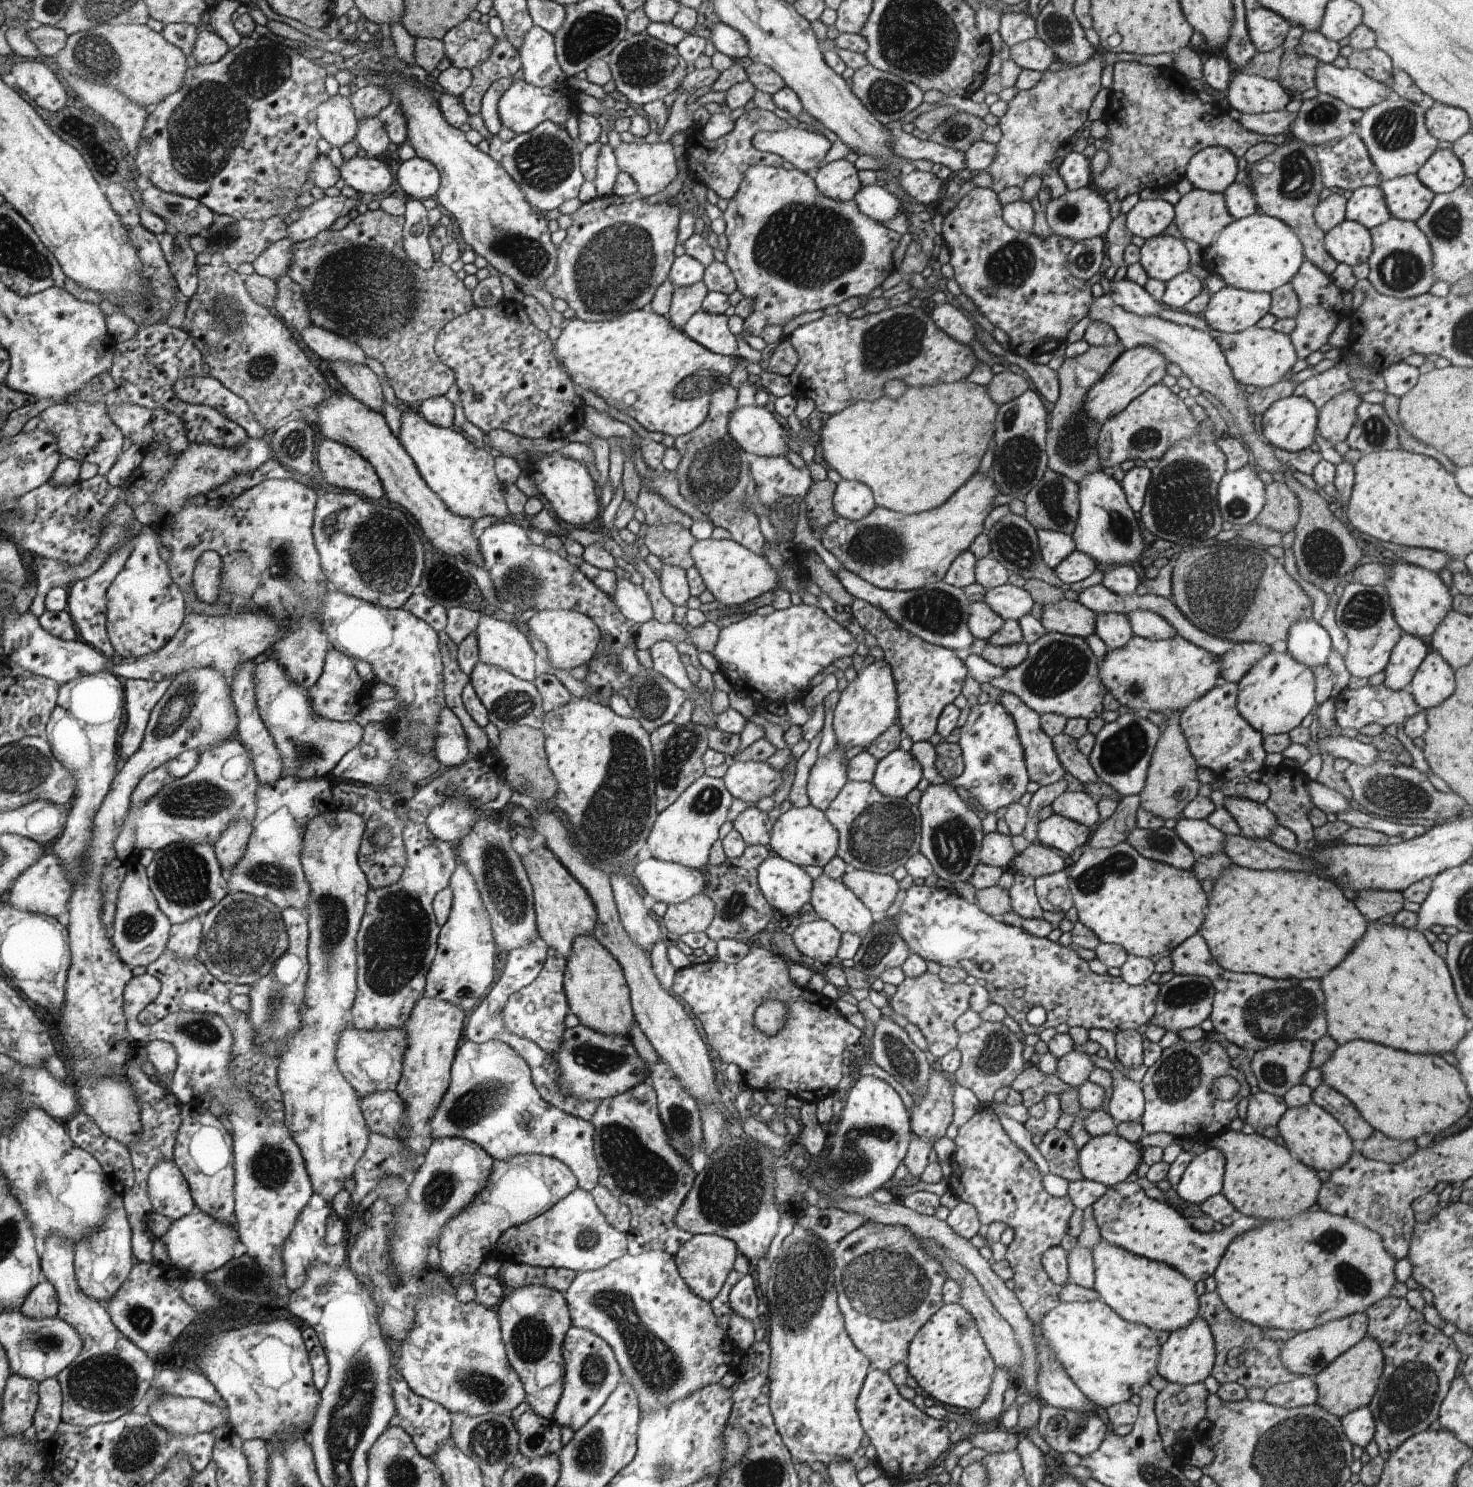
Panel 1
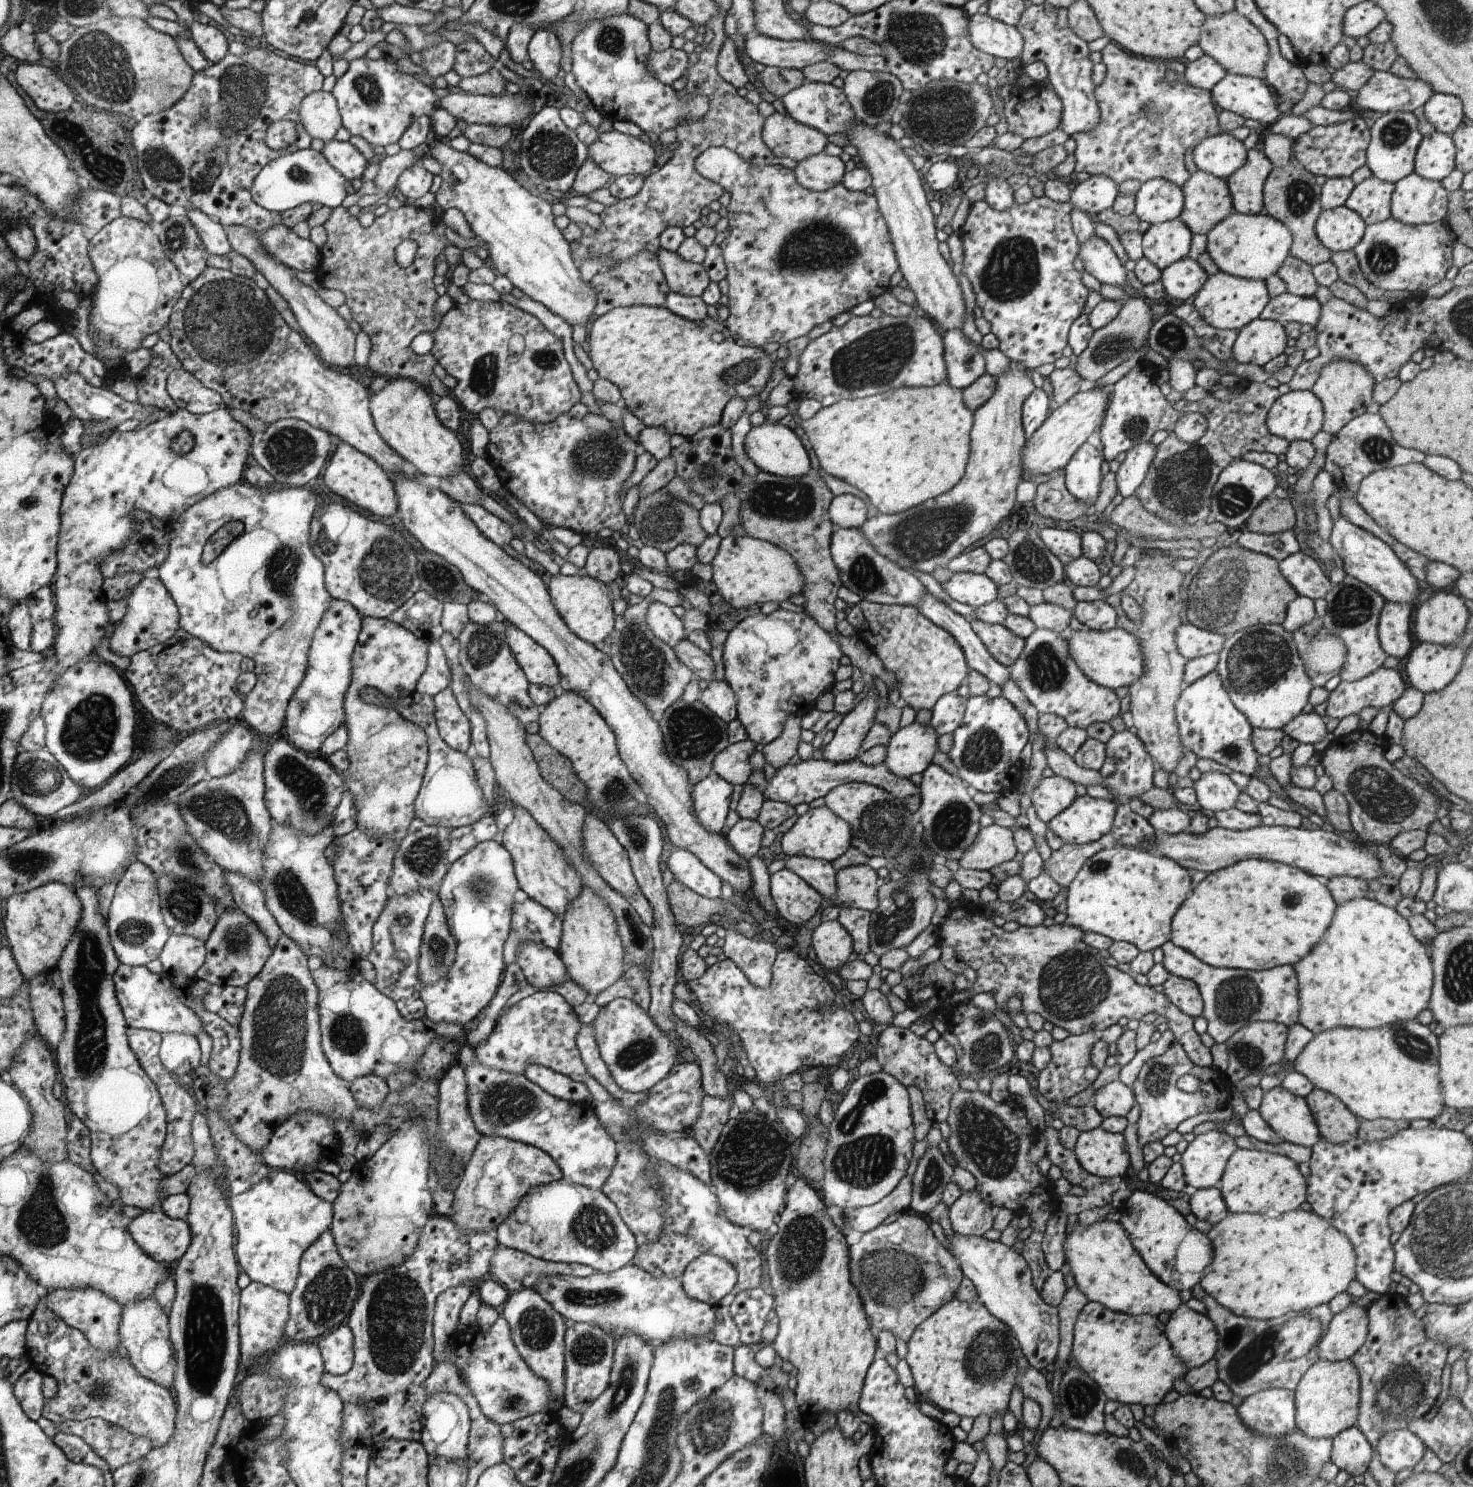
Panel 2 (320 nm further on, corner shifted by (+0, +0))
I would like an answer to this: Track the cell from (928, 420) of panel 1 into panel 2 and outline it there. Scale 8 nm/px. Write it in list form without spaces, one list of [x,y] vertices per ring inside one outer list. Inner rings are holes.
[[[944,382],[931,387],[900,387],[871,397],[838,401],[829,407],[822,407],[810,419],[798,420],[798,424],[804,429],[806,436],[809,436],[810,444],[826,474],[836,476],[836,478],[848,482],[850,486],[856,486],[860,492],[864,492],[870,498],[871,503],[878,508],[880,514],[893,515],[922,504],[928,499],[936,498],[960,482],[971,451],[970,431],[973,425],[973,412],[964,404],[963,390],[955,389]]]

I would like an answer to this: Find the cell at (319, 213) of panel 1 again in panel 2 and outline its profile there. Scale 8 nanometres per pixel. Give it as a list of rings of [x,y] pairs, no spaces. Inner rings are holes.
[[[402,150],[395,155],[388,155],[379,163],[378,174],[373,182],[378,186],[380,196],[385,196],[388,190],[397,186],[400,175],[416,162],[421,162],[422,153],[425,150]]]

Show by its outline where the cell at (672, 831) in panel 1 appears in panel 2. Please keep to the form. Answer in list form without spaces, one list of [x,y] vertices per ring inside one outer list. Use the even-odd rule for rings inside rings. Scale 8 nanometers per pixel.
[[[714,772],[694,785],[695,813],[709,831],[722,832],[726,816],[730,812],[732,792],[734,792],[732,783]]]

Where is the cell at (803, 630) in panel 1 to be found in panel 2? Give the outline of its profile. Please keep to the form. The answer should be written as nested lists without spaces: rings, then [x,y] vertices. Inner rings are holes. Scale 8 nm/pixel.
[[[777,609],[771,614],[759,613],[745,618],[729,631],[722,660],[724,678],[733,687],[737,698],[737,719],[744,725],[749,739],[761,748],[782,734],[784,722],[790,714],[802,717],[815,708],[818,696],[829,691],[834,684],[842,655],[832,633],[826,632],[805,611]]]

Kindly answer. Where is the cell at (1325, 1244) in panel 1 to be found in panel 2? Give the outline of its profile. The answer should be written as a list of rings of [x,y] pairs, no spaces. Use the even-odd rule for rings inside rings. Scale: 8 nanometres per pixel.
[[[1298,1207],[1296,1210],[1270,1217],[1262,1213],[1228,1213],[1218,1224],[1212,1225],[1205,1234],[1211,1242],[1213,1257],[1210,1264],[1202,1274],[1199,1284],[1220,1305],[1231,1310],[1236,1316],[1248,1317],[1249,1319],[1270,1320],[1284,1316],[1288,1313],[1299,1314],[1308,1312],[1311,1308],[1328,1304],[1336,1294],[1344,1292],[1352,1280],[1355,1279],[1356,1255],[1350,1239],[1340,1232],[1330,1221],[1319,1217],[1312,1211],[1306,1211]]]

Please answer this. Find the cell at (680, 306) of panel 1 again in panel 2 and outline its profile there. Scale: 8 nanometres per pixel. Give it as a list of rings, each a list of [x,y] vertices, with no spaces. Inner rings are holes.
[[[661,246],[656,256],[672,292],[700,297],[711,283],[703,263],[684,260],[677,252]]]

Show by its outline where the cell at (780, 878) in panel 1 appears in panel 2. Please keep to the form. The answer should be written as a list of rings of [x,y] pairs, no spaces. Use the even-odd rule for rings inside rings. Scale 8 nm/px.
[[[784,868],[771,876],[771,897],[780,921],[803,926],[824,907],[823,896],[798,874]]]

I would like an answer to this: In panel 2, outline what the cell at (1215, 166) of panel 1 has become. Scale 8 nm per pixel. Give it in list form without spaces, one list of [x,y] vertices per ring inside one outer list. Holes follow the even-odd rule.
[[[1230,133],[1206,137],[1193,150],[1194,164],[1204,172],[1226,180],[1247,159],[1244,143]]]

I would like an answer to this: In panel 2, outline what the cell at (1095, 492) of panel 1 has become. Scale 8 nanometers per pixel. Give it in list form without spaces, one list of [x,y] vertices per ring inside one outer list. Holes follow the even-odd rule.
[[[1088,441],[1083,442],[1066,463],[1065,485],[1078,500],[1094,504],[1102,481],[1102,457]]]

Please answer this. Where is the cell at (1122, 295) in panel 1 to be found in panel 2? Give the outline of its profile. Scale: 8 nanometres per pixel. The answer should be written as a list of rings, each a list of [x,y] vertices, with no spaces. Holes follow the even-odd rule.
[[[1092,235],[1079,245],[1077,256],[1082,260],[1086,272],[1095,276],[1101,284],[1114,284],[1130,291],[1126,277],[1130,273],[1120,264],[1112,246],[1097,235]]]

